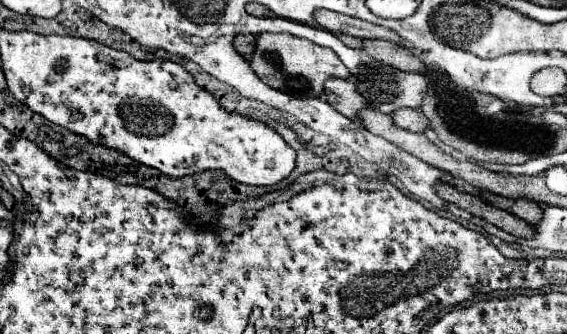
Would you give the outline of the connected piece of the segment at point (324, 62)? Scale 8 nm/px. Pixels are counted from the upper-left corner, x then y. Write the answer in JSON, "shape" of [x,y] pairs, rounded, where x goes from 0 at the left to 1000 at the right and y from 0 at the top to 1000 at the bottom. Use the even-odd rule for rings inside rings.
{"shape":[[[464,96],[453,108],[450,156],[443,168],[443,210],[478,263],[489,263],[503,281],[524,287],[524,293],[552,293],[570,281],[570,251],[577,234],[616,234],[616,210],[605,198],[605,186],[591,168],[587,150],[559,138],[549,120],[524,114],[513,102],[478,102]]]}

